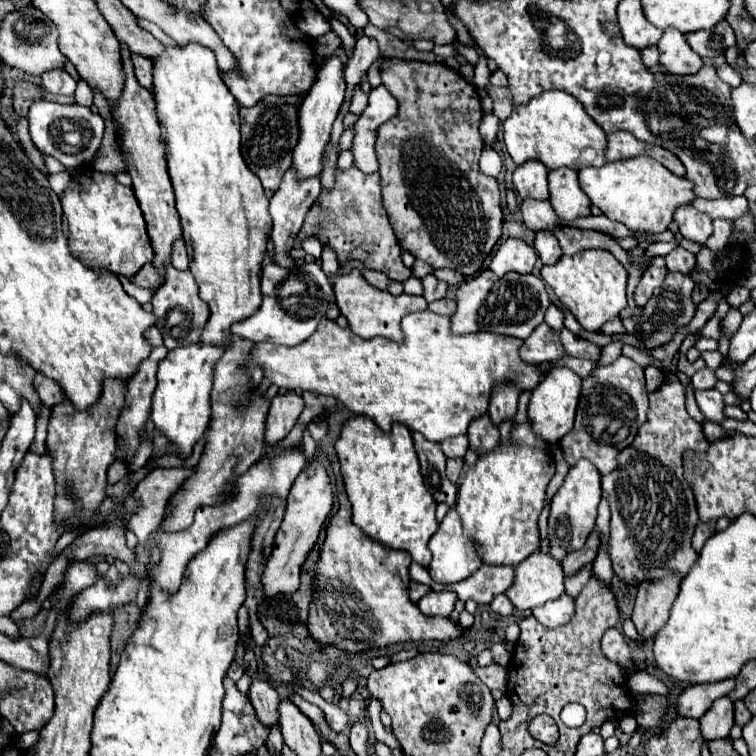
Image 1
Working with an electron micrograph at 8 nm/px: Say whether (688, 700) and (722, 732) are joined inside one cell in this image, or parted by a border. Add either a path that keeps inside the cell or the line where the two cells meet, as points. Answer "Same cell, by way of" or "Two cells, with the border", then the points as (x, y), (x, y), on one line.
Two cells, with the border (699, 719), (705, 712), (709, 711), (715, 700), (729, 695)

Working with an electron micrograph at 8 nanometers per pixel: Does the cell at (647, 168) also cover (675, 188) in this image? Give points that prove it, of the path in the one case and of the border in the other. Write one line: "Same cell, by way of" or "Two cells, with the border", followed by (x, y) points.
Same cell, by way of (662, 174)

